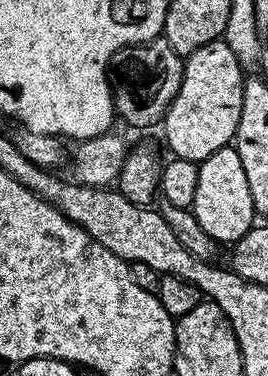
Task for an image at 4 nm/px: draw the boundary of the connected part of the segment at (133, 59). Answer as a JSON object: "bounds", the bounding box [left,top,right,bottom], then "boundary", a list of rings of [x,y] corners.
{"bounds":[109,38,184,128],"boundary":[[[162,38],[150,40],[147,44],[136,44],[130,48],[121,48],[111,53],[109,61],[109,83],[115,98],[115,114],[120,121],[124,120],[131,128],[151,128],[162,121],[167,113],[167,107],[173,102],[177,90],[183,81],[184,57],[169,46],[169,42]]]}

